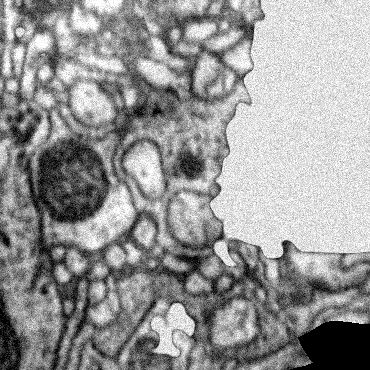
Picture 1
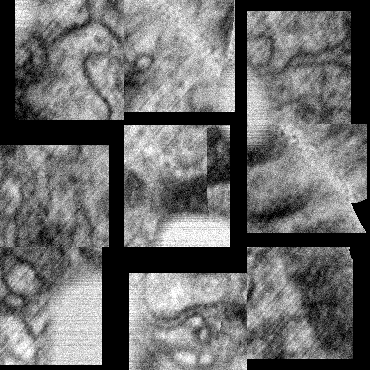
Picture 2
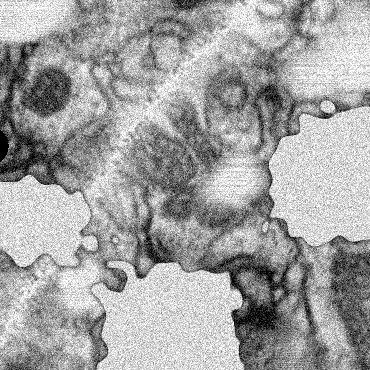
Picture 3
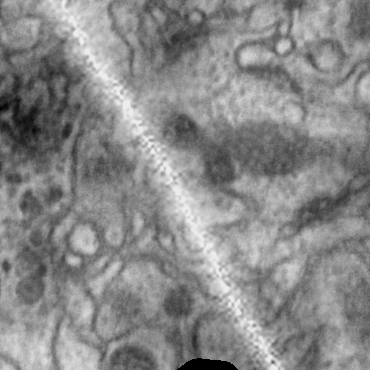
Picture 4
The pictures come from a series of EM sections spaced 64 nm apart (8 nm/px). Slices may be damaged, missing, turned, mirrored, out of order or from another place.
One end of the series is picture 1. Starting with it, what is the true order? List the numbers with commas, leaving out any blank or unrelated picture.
1, 4, 2, 3

